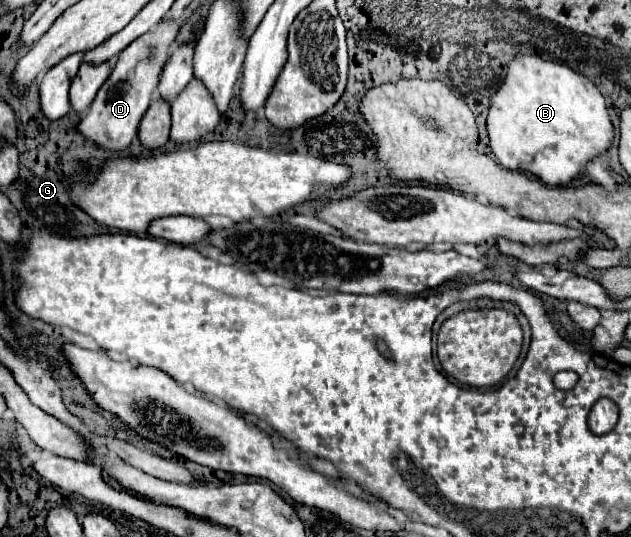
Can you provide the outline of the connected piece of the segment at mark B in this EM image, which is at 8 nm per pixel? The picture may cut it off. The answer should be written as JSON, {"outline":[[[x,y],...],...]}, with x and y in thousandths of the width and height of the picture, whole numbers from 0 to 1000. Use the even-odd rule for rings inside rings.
{"outline":[[[821,106],[808,117],[802,151],[777,192],[773,248],[792,307],[843,322],[875,348],[897,348],[926,330],[929,304],[964,285],[973,263],[973,233],[941,155],[897,121],[856,106]]]}

